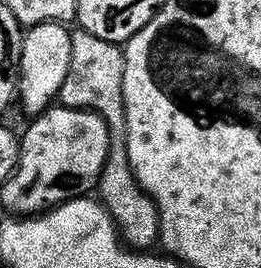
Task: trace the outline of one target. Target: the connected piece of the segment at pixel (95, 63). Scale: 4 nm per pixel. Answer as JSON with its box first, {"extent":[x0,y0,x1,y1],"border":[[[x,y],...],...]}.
{"extent":[58,28,160,252],"border":[[[79,28],[73,29],[70,34],[70,66],[66,72],[66,78],[58,95],[59,105],[79,106],[86,110],[95,110],[102,120],[106,120],[106,128],[110,136],[110,148],[106,156],[106,164],[100,173],[98,183],[98,198],[104,207],[112,214],[119,230],[121,239],[129,247],[144,252],[157,245],[160,237],[160,213],[154,204],[154,200],[138,184],[138,180],[132,171],[132,165],[126,152],[126,108],[122,96],[122,72],[124,71],[124,52],[117,43],[110,40],[101,40],[98,36],[90,36],[90,32]]]}

